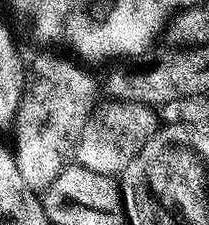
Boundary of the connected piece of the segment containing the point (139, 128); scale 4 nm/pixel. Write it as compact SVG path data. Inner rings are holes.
M113 98L107 100L107 104L99 103L84 122L84 130L74 145L72 156L79 168L117 177L125 173L126 168L137 158L138 151L154 137L160 127L160 116L148 104Z

